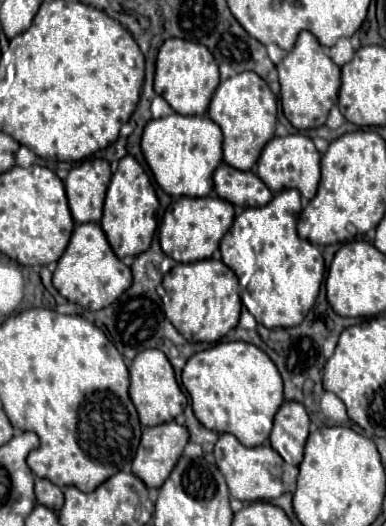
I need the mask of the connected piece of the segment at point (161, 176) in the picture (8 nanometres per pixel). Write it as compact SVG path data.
M171 113L169 117L163 117L163 119L151 119L145 125L143 139L141 139L141 149L143 149L147 165L153 171L153 177L155 177L157 185L165 193L169 193L173 197L207 197L213 189L213 171L219 167L219 163L223 159L221 141L223 141L223 133L221 133L219 125L213 123L209 117L205 117L205 115L187 117L187 115Z

